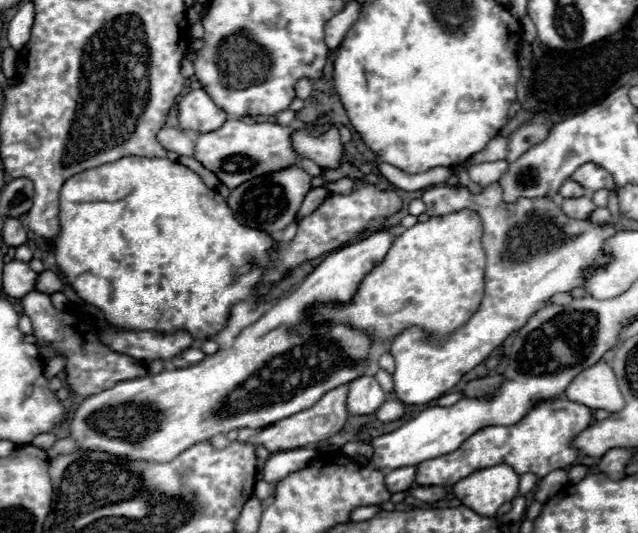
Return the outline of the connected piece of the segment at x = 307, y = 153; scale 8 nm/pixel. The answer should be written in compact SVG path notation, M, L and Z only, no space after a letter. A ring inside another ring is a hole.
M304 125L292 131L292 149L300 159L312 159L322 169L338 167L342 159L342 143L338 135L338 127L330 125L322 135L310 135L312 125Z

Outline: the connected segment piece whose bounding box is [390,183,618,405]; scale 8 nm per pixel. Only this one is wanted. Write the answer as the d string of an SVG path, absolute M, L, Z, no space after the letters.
M498 183L488 185L478 195L466 187L458 191L450 185L436 185L424 189L422 201L430 217L460 209L474 209L482 217L482 245L486 251L484 297L478 311L440 345L432 345L428 333L420 327L408 327L392 341L390 353L396 359L394 395L404 405L428 405L454 389L462 375L480 365L510 333L524 327L528 317L548 305L554 293L582 285L586 279L584 271L590 263L606 263L602 243L618 229L614 225L598 227L590 219L570 219L556 201L546 197L518 199L508 205L502 201L502 187Z

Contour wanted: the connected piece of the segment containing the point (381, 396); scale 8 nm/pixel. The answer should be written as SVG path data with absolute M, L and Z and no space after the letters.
M360 377L350 383L348 411L354 415L372 415L388 399L374 377Z

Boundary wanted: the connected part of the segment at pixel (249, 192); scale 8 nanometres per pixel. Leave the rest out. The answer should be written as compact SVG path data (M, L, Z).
M298 165L286 167L284 171L274 171L272 175L264 175L260 179L250 179L248 183L242 183L240 187L230 191L228 207L234 211L236 219L242 225L272 235L292 223L306 193L310 191L310 179L312 177Z

